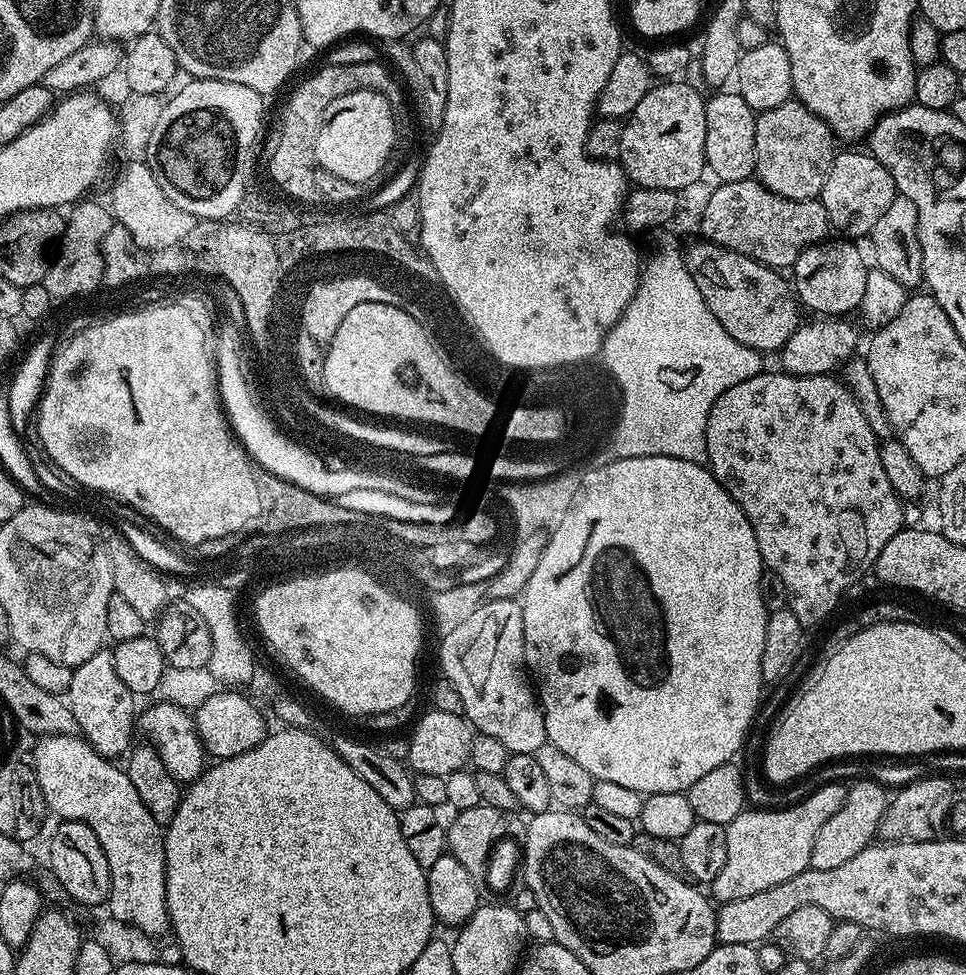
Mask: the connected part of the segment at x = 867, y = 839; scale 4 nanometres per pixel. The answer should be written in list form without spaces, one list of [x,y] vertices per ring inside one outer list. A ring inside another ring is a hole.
[[[867,778],[857,779],[853,784],[856,785],[848,788],[842,806],[838,806],[831,818],[826,818],[822,830],[818,830],[818,838],[814,838],[814,846],[810,849],[810,866],[814,870],[834,870],[843,866],[877,839],[882,814],[888,809],[889,793],[884,793],[887,792],[885,785]]]

